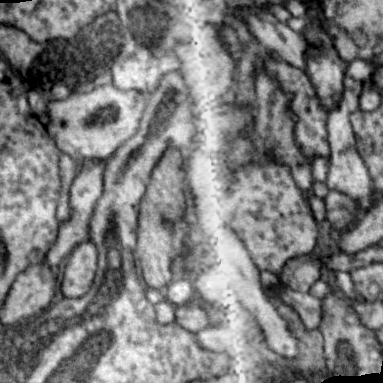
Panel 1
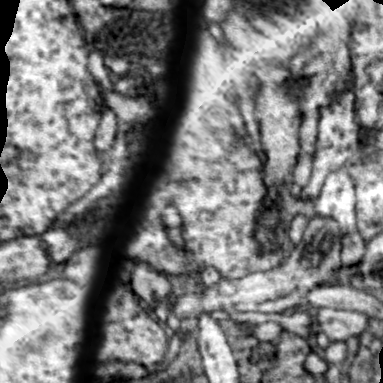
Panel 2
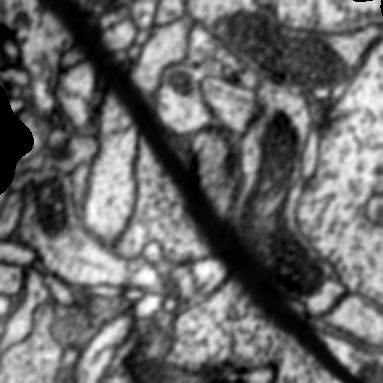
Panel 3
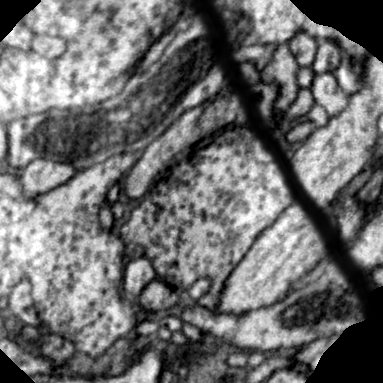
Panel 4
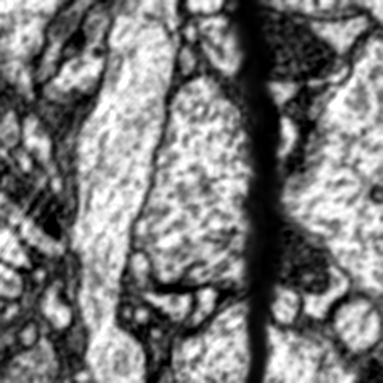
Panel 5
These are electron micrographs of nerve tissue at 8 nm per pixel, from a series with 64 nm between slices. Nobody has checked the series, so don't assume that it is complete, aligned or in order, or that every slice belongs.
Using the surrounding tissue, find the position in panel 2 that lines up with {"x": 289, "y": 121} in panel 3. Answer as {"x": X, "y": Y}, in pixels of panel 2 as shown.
{"x": 138, "y": 101}

